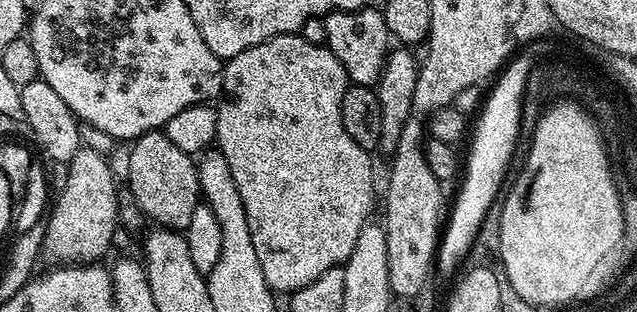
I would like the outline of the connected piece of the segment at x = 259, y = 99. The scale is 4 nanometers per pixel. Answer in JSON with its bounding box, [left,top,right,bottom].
[216,34,374,294]

